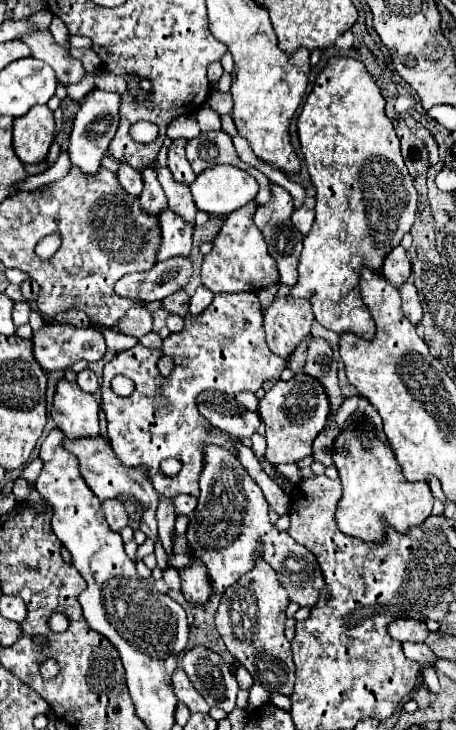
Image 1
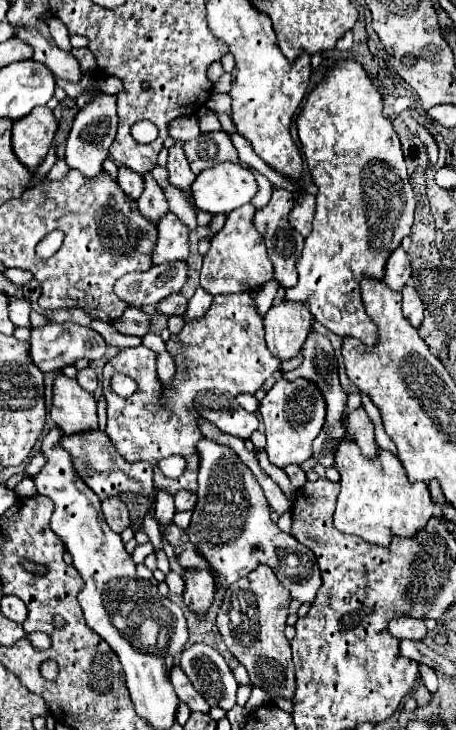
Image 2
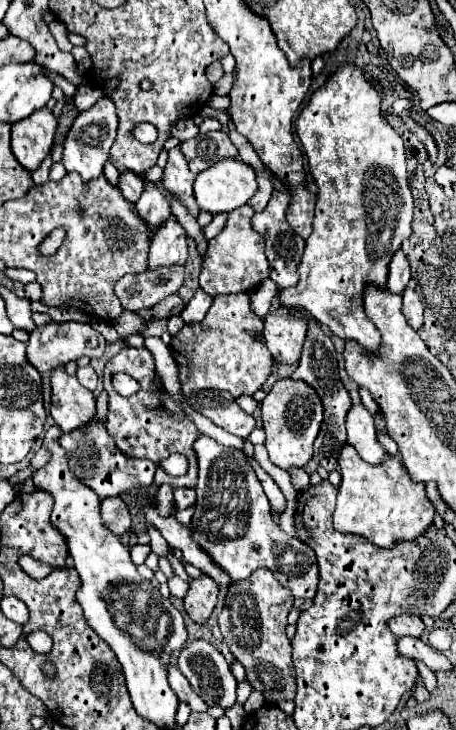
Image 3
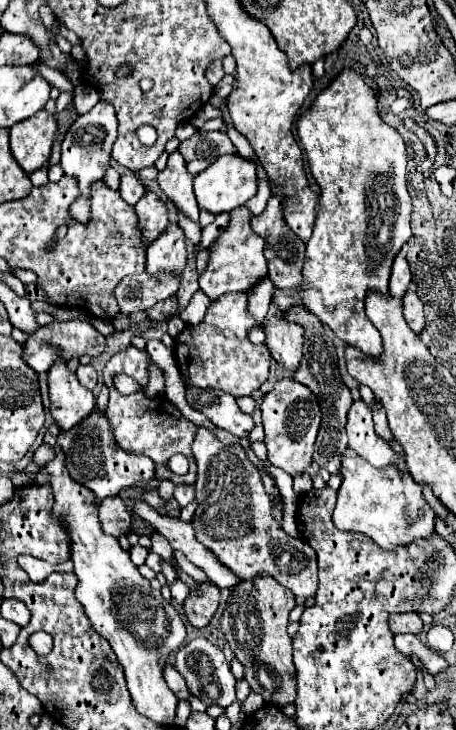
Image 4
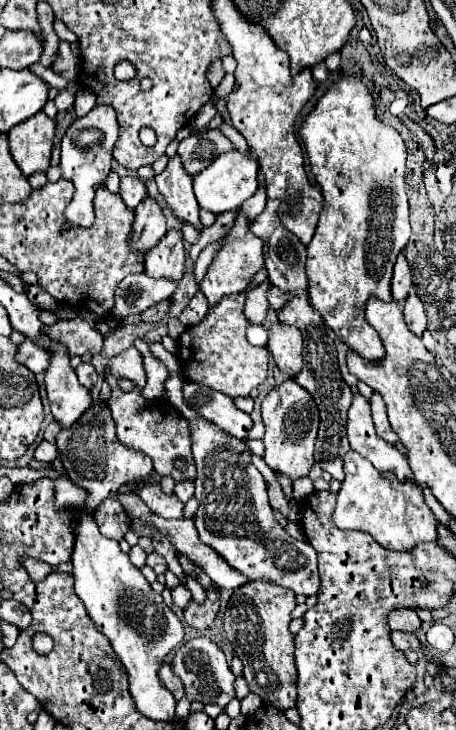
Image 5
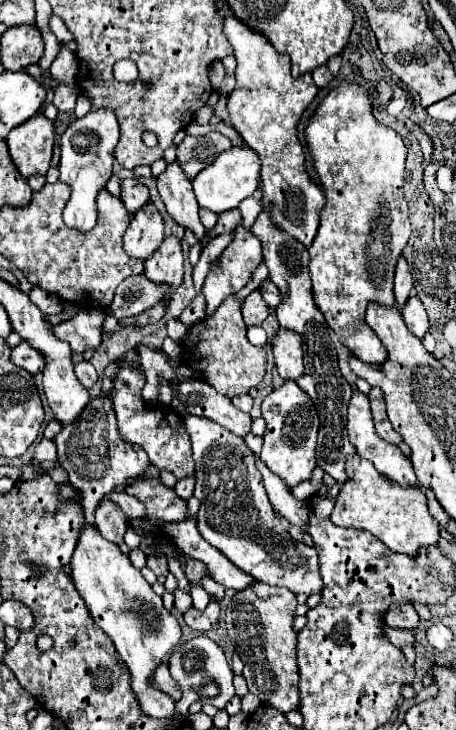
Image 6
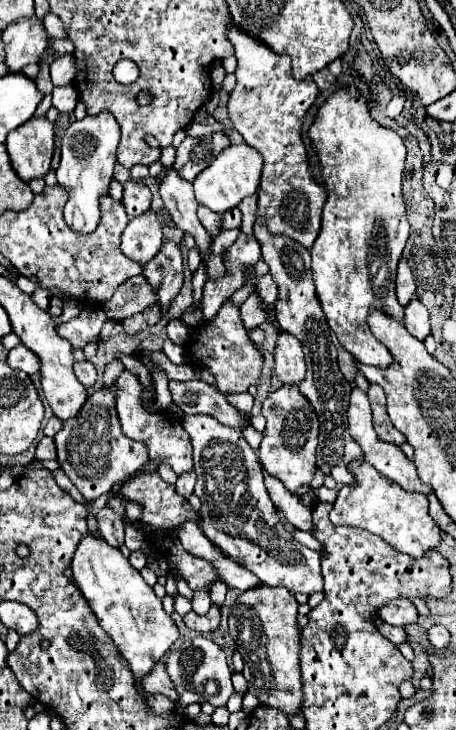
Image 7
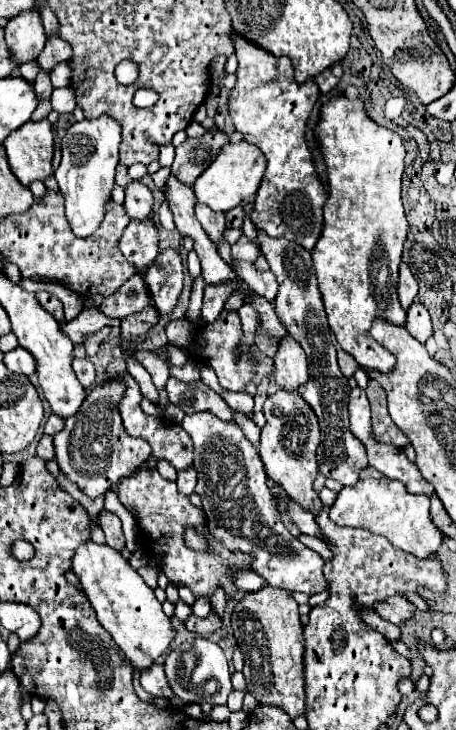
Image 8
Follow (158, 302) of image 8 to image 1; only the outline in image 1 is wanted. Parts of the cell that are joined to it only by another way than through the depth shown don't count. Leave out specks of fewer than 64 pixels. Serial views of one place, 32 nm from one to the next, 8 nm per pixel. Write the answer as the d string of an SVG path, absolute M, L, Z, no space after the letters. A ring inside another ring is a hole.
M172 210L162 212L160 230L162 230L162 244L158 248L156 262L190 254L194 228L190 224L186 224L178 214L174 214Z

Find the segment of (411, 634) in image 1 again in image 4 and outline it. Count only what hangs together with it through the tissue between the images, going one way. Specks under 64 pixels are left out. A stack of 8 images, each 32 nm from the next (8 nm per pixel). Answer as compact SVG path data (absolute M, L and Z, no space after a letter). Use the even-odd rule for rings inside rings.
M416 612L390 614L388 624L394 634L418 634L422 630L422 620L418 618Z

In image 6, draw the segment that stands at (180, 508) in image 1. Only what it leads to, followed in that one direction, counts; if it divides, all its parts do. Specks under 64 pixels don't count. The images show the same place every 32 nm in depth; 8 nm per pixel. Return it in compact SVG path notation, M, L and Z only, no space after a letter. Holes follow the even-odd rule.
M186 476L186 478L180 478L174 486L174 490L178 492L178 496L182 496L184 500L188 500L192 494L194 494L194 476Z

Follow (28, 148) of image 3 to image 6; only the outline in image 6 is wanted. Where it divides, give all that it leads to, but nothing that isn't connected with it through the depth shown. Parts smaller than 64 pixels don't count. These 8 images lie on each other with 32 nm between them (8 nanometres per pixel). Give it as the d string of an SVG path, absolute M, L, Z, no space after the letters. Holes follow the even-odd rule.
M36 114L30 120L26 120L24 124L16 126L10 134L8 134L8 152L10 158L14 162L14 166L18 168L18 172L22 174L22 178L30 178L30 176L44 176L50 168L50 158L52 158L52 148L54 148L54 124L44 116L44 114Z

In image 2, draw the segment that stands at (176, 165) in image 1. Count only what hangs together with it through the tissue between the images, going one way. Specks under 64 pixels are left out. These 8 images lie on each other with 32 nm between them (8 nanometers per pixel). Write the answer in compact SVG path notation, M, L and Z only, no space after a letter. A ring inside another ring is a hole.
M178 140L176 146L170 148L168 152L170 152L170 154L168 154L168 164L166 164L168 182L170 182L174 188L182 190L186 196L190 196L190 186L192 186L192 182L194 182L196 176L192 174L190 166L188 166L188 160L186 160L186 156L184 156L184 152L182 152L182 142Z

